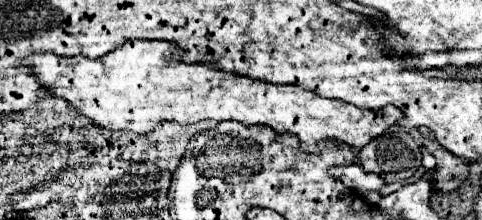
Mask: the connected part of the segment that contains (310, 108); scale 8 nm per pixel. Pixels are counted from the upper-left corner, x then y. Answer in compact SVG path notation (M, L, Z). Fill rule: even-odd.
M129 40L121 48L89 60L85 56L73 56L73 58L59 58L55 54L35 54L23 60L23 64L35 74L37 82L51 92L53 96L65 100L71 104L81 116L87 116L93 124L107 128L107 130L131 130L137 134L151 132L159 122L163 120L175 120L179 124L195 124L199 120L237 120L245 126L261 124L273 128L277 134L295 134L301 142L303 152L321 152L319 142L333 142L333 144L345 144L349 148L363 148L387 128L397 124L403 118L403 112L395 106L387 106L383 112L371 112L357 108L353 104L341 102L341 100L329 100L323 98L311 90L305 90L295 84L269 84L261 80L247 80L245 76L233 76L229 72L221 72L217 68L209 68L207 64L181 64L179 60L163 58L165 48L171 48L171 44L165 44L161 40Z

